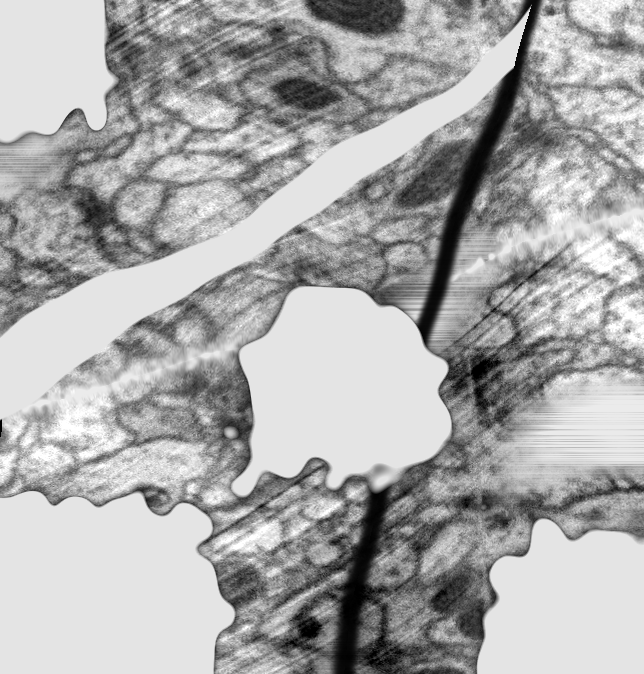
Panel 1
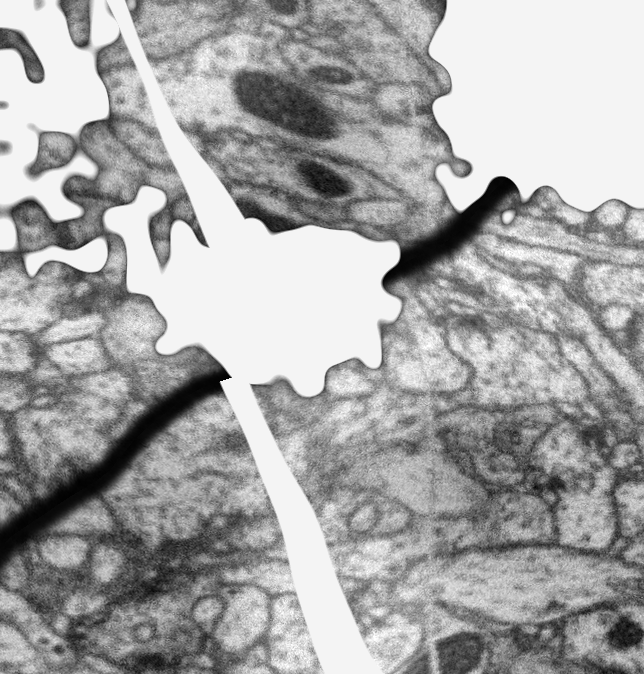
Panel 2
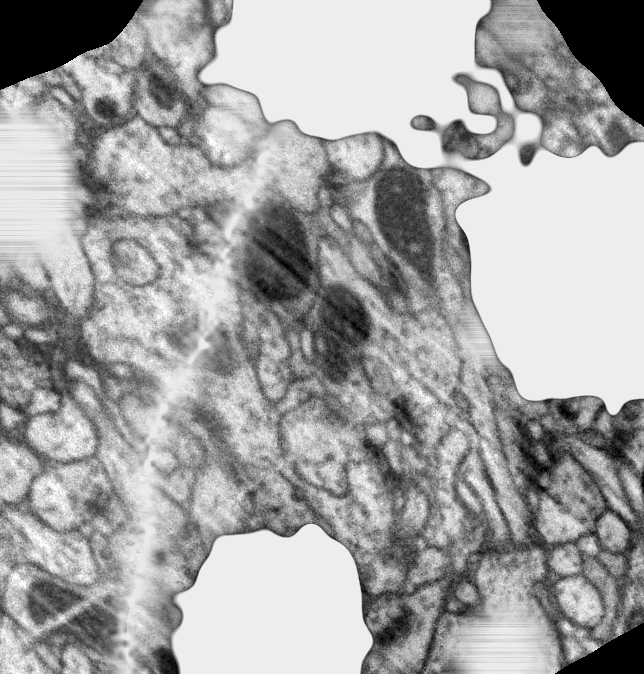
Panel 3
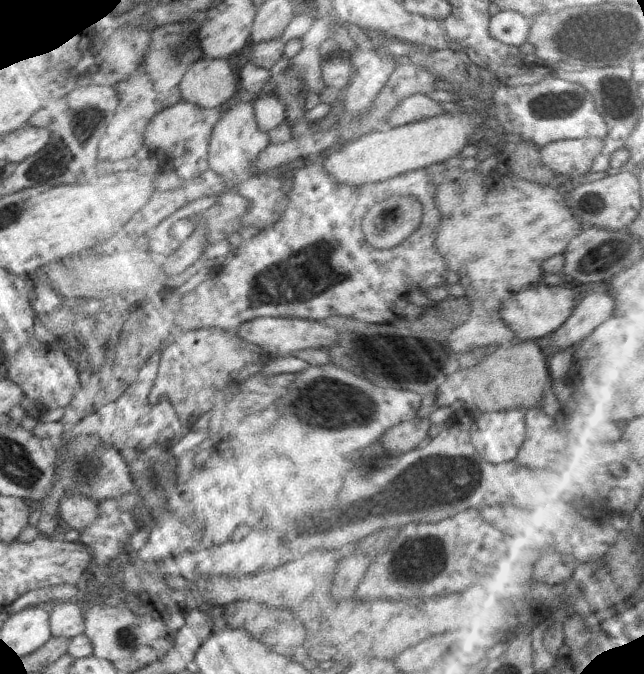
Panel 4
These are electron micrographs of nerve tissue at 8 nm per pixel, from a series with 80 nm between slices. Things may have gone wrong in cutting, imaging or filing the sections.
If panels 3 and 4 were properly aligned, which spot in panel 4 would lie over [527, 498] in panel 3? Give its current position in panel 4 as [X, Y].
[132, 596]

